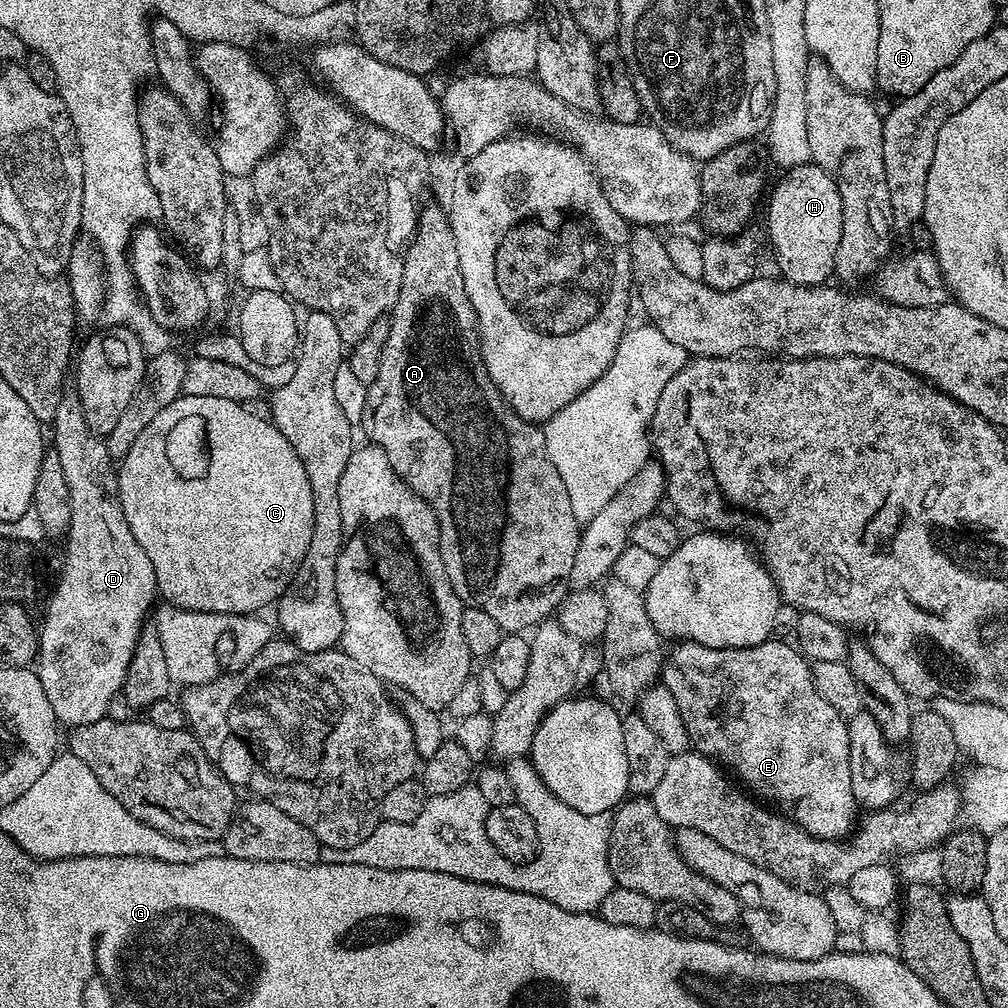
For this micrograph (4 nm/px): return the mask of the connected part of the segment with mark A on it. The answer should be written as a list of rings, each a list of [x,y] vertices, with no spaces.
[[[436,204],[423,207],[420,220],[416,223],[416,235],[404,253],[404,269],[402,270],[402,286],[398,294],[396,307],[390,313],[391,326],[389,338],[385,340],[382,351],[382,362],[378,376],[372,384],[367,385],[368,397],[365,400],[364,421],[362,430],[371,443],[378,445],[390,458],[390,466],[434,510],[436,521],[440,527],[440,549],[442,562],[446,566],[446,574],[450,578],[450,586],[454,586],[454,594],[467,607],[484,610],[498,622],[498,626],[508,634],[524,634],[545,623],[548,616],[557,611],[560,601],[566,595],[566,581],[574,566],[574,554],[578,554],[578,542],[582,531],[581,521],[577,520],[570,506],[570,494],[566,494],[566,482],[562,482],[562,474],[554,470],[554,462],[546,454],[546,438],[543,427],[523,420],[517,412],[504,401],[504,395],[498,390],[496,383],[484,365],[484,354],[480,348],[480,327],[476,325],[474,306],[470,306],[470,298],[466,294],[466,286],[462,282],[462,266],[458,266],[458,242],[454,242],[454,230],[448,221],[447,211]]]

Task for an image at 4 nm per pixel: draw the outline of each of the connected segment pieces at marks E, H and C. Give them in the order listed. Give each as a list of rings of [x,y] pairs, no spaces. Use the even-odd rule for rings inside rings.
[[[769,638],[764,643],[749,648],[711,648],[696,644],[692,640],[677,643],[676,649],[672,653],[669,651],[663,661],[662,683],[670,690],[670,694],[674,694],[674,702],[678,702],[678,714],[682,714],[682,722],[686,726],[688,739],[695,751],[708,757],[717,765],[723,766],[733,777],[736,775],[735,779],[749,793],[755,794],[761,801],[767,802],[779,815],[787,816],[811,836],[817,836],[823,840],[839,841],[853,831],[854,825],[857,823],[856,812],[858,813],[858,805],[850,782],[848,720],[842,714],[838,714],[838,710],[834,710],[834,706],[830,706],[830,702],[826,702],[826,698],[822,698],[822,694],[818,694],[818,686],[814,686],[811,663],[791,643],[789,643],[790,645],[783,644],[782,641],[776,639]]]
[[[811,162],[789,168],[783,175],[768,200],[768,232],[766,230],[767,243],[772,243],[772,252],[780,267],[779,275],[795,284],[824,284],[827,276],[835,273],[842,238],[842,198],[838,194],[838,185],[830,173]]]
[[[181,394],[162,414],[154,414],[154,422],[142,430],[138,442],[130,446],[130,454],[119,461],[120,505],[126,514],[126,522],[130,530],[134,530],[134,538],[138,538],[138,546],[146,550],[146,558],[150,558],[150,566],[154,566],[156,586],[159,595],[165,601],[179,608],[195,612],[217,612],[227,616],[243,616],[259,613],[261,608],[275,605],[280,595],[290,586],[300,568],[302,558],[306,554],[306,546],[310,546],[310,534],[314,530],[314,494],[310,486],[310,478],[302,466],[295,447],[286,442],[283,434],[277,430],[271,419],[251,412],[239,400],[226,398],[194,398]]]

